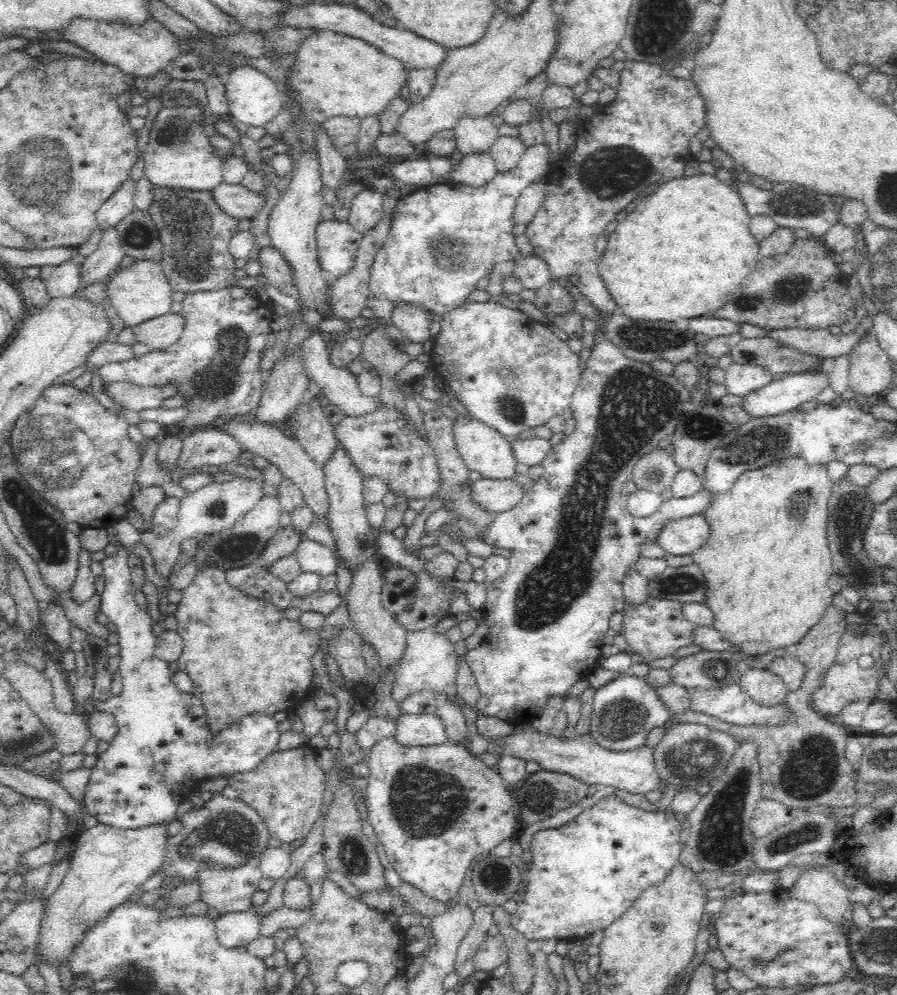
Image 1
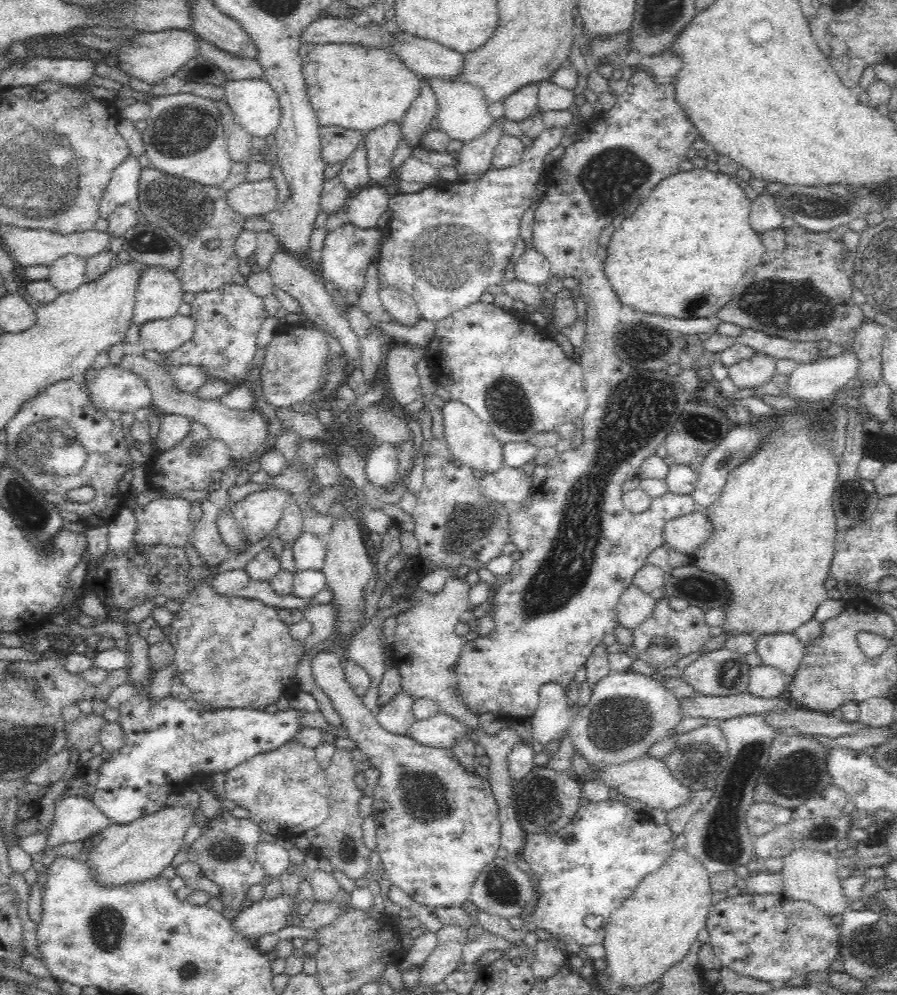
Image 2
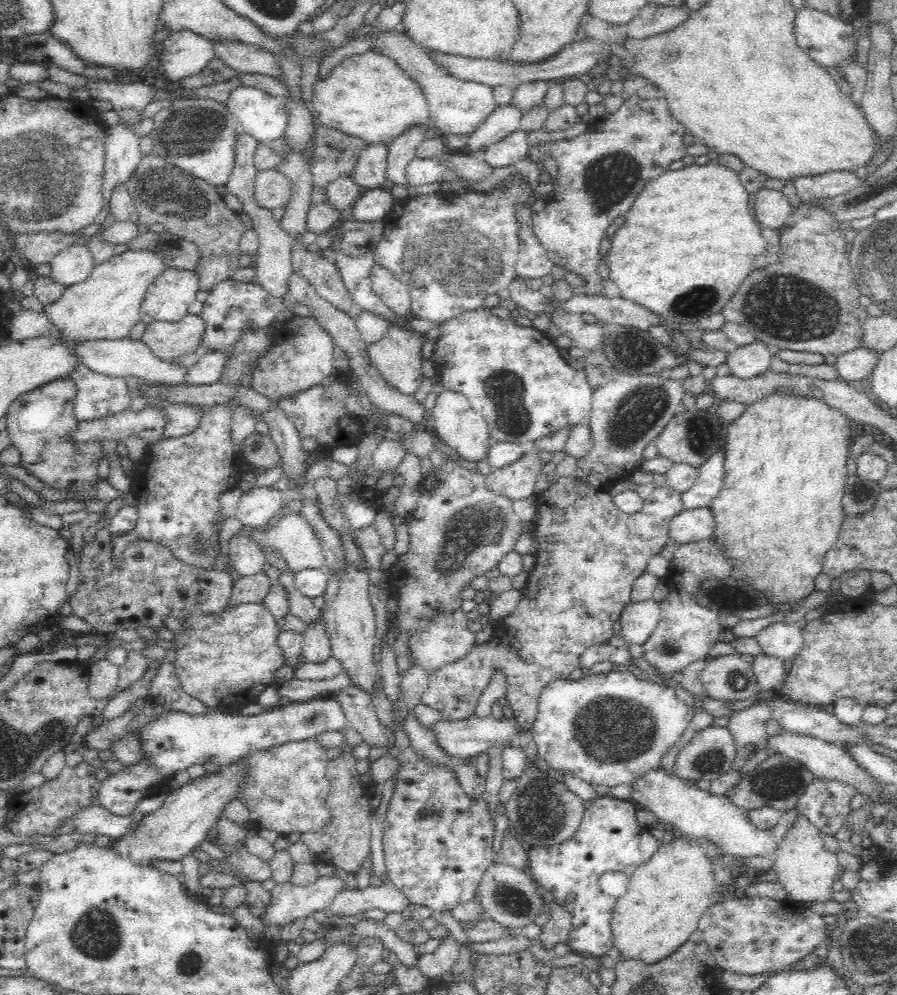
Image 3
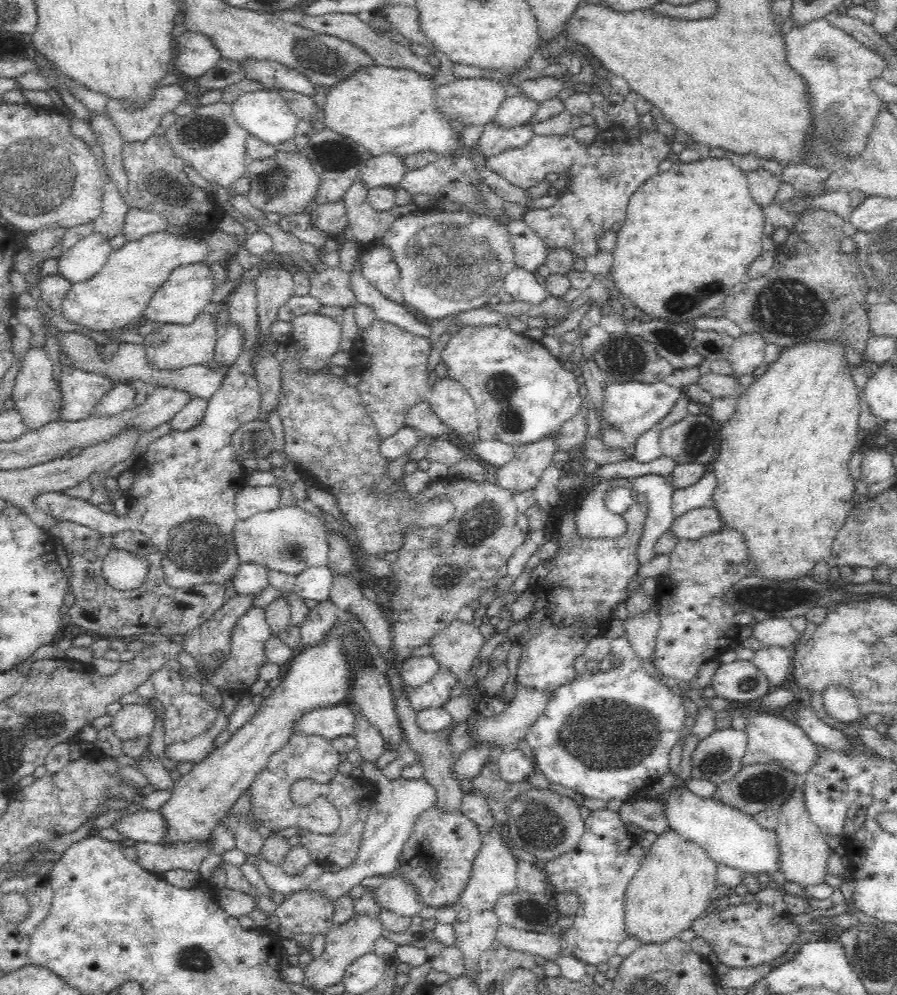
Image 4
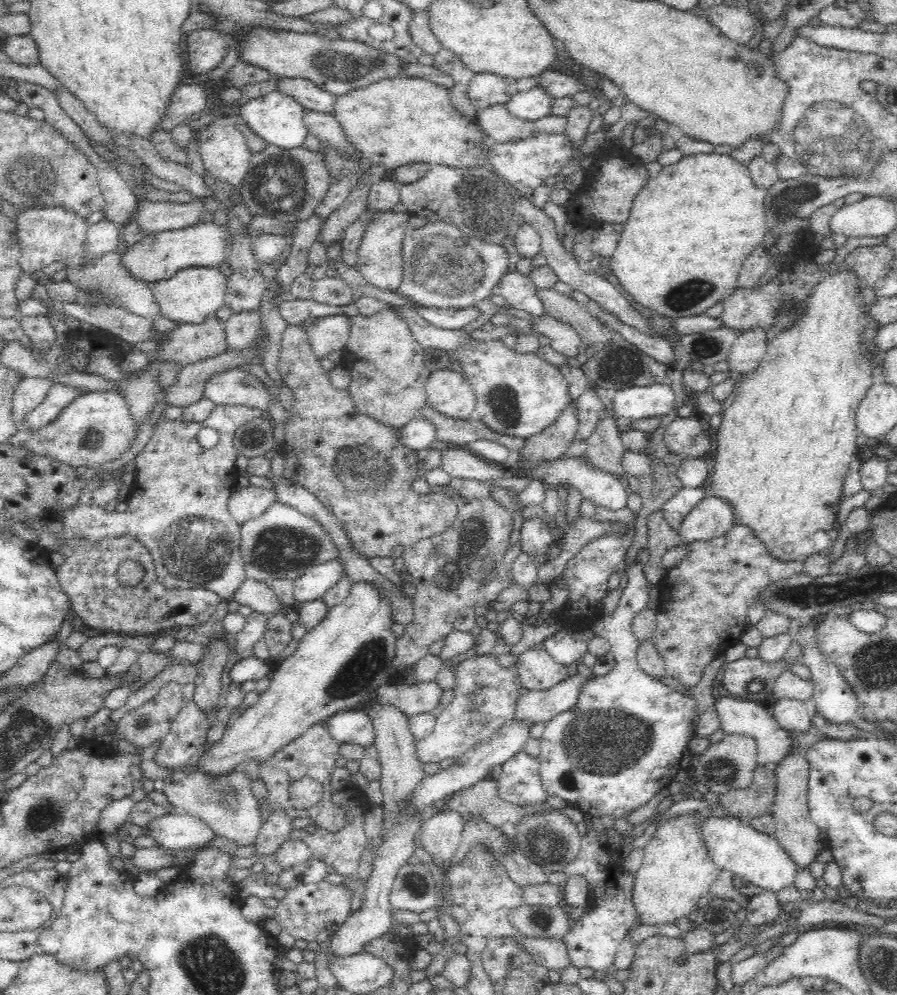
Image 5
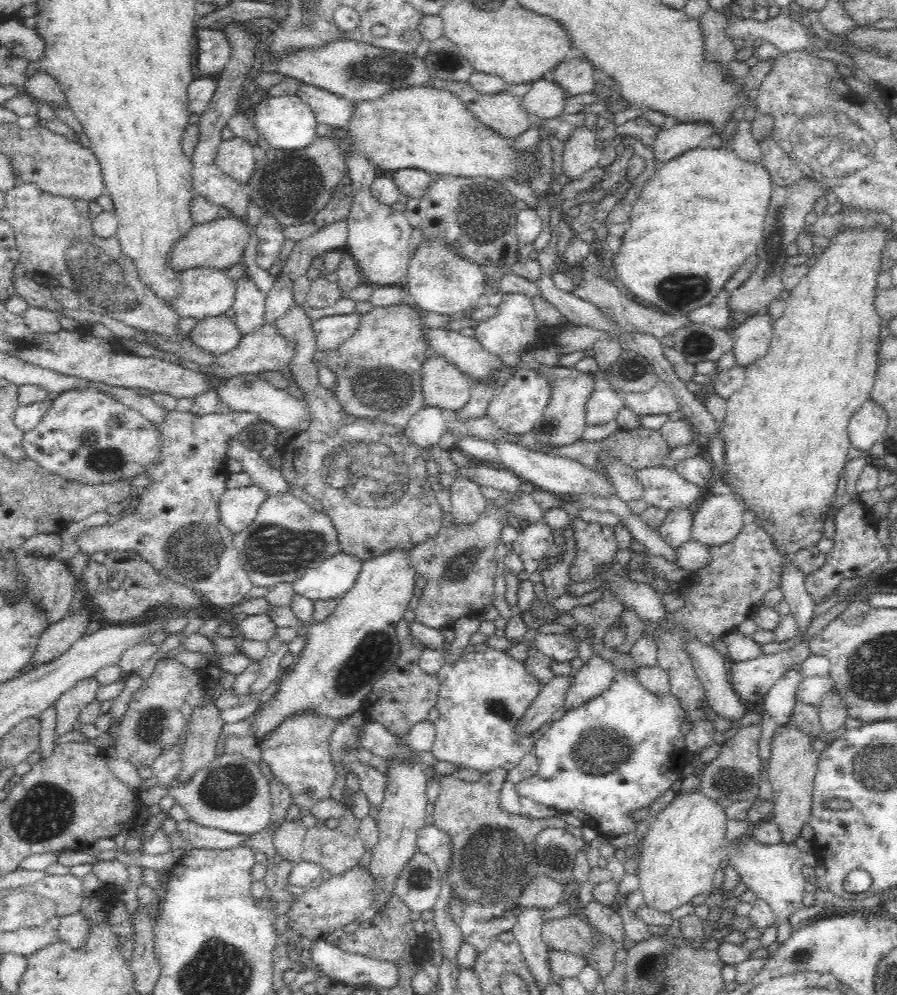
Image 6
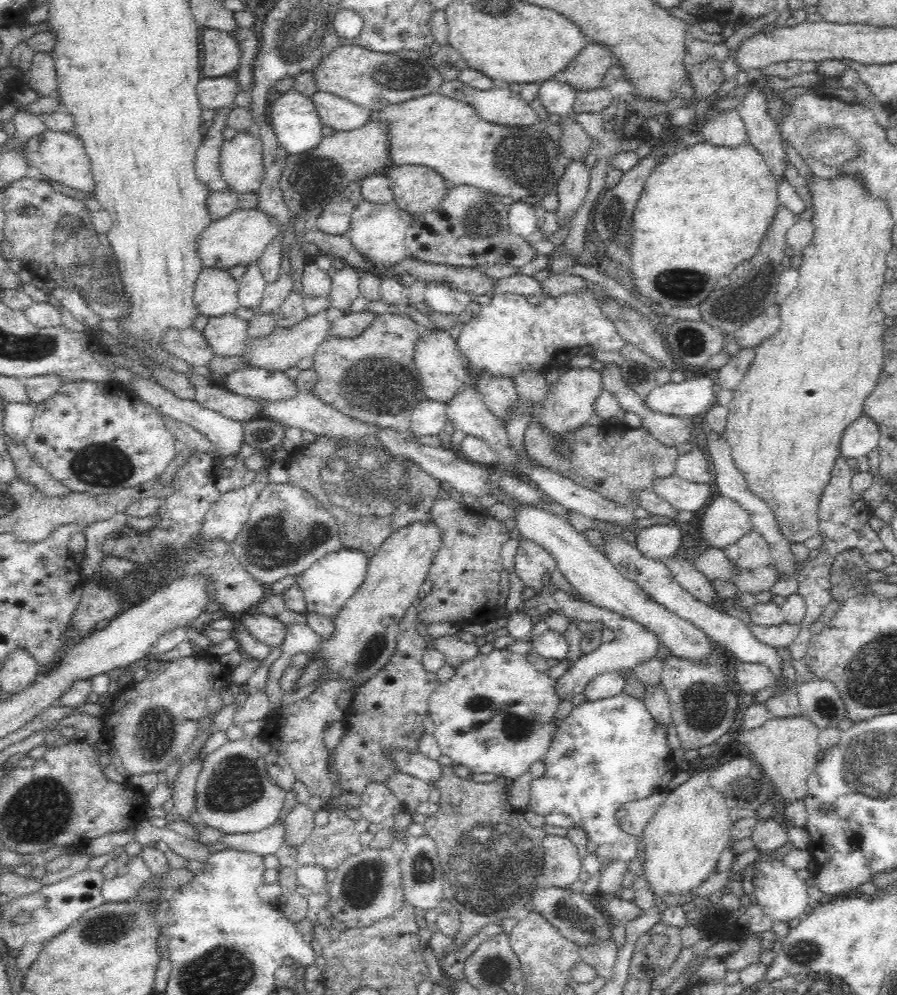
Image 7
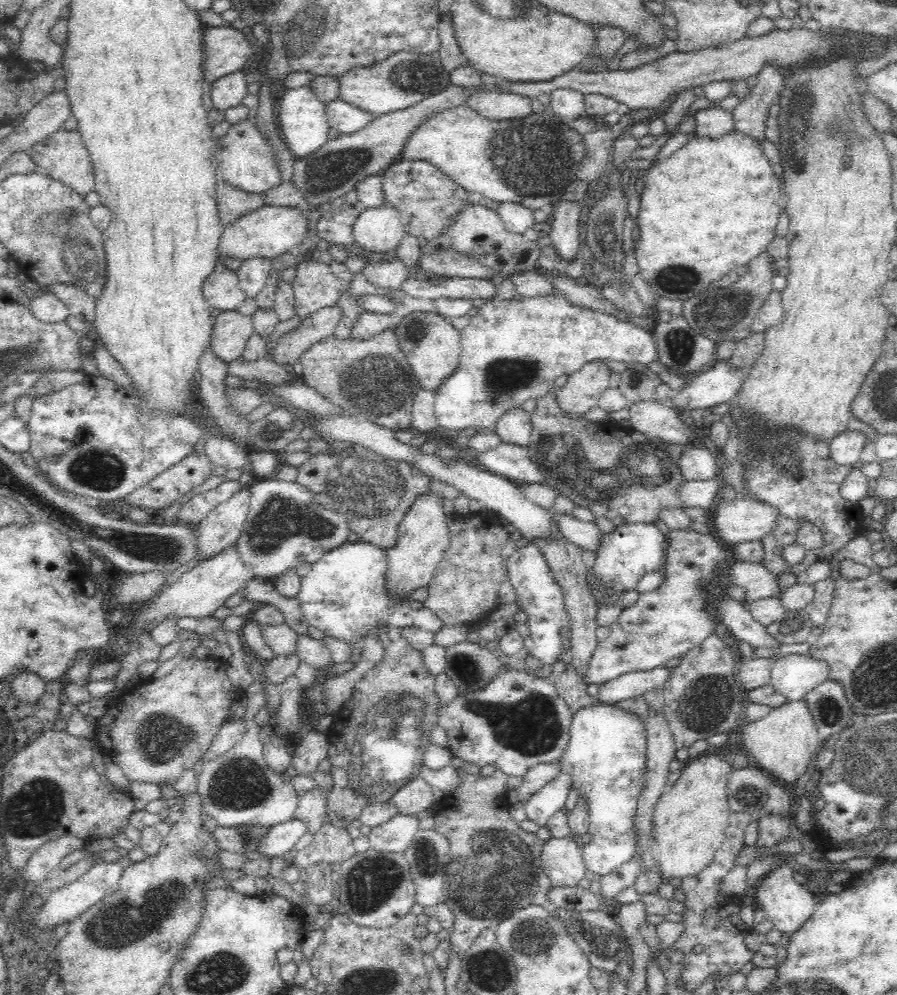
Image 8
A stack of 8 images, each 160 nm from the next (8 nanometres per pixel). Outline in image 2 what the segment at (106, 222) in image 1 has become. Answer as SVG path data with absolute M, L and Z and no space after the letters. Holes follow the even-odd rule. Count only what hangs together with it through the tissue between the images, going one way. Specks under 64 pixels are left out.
M129 151L128 156L115 166L108 186L104 190L99 204L100 218L107 219L120 204L134 204L141 170L138 158Z

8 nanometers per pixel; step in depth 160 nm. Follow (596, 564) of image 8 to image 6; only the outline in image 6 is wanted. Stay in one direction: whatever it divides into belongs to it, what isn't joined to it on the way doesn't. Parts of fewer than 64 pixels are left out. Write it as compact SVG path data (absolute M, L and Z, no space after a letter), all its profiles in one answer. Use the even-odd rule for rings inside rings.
M676 508L670 511L663 524L657 529L664 542L672 548L681 547L691 539L693 509Z

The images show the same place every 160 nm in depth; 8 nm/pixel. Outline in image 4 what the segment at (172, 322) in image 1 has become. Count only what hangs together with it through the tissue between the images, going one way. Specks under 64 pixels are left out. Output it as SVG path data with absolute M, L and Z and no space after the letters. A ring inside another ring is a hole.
M200 313L194 322L187 325L160 324L148 336L145 336L143 347L146 351L148 365L153 370L182 370L185 366L204 365L214 360L215 342L218 338L215 317L209 313Z

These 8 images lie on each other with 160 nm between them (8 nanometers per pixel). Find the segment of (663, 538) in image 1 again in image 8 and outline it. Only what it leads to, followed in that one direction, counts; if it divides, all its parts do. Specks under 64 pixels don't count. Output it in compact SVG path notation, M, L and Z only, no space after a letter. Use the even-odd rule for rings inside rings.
M738 497L733 501L717 502L714 509L714 530L716 538L727 547L741 542L761 541L766 535L773 533L777 528L777 521L780 517L780 511L771 504Z

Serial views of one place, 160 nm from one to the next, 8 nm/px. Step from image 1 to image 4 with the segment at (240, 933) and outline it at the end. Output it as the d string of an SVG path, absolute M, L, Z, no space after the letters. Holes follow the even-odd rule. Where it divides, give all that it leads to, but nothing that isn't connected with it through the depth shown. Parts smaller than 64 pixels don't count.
M364 761L360 767L363 770L362 778L377 786L379 791L368 807L369 815L362 832L357 858L351 866L341 869L340 872L324 873L324 876L308 889L320 891L332 901L350 893L351 889L360 885L365 878L378 876L378 874L391 874L396 868L399 855L404 850L405 842L413 831L416 819L437 802L436 789L424 777L418 780L406 780L400 776L392 780L386 778L374 763Z

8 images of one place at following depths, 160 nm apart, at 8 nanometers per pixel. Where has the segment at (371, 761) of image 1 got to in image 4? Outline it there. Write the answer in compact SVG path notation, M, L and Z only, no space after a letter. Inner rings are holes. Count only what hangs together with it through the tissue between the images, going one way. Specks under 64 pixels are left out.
M329 599L319 602L314 608L308 610L300 627L301 646L316 644L322 640L324 634L334 626L337 618L341 616L336 605ZM434 804L416 819L400 859L403 878L418 889L424 905L438 909L459 903L460 892L466 887L472 871L473 859L480 851L480 838L476 823L466 818L458 809L444 813Z

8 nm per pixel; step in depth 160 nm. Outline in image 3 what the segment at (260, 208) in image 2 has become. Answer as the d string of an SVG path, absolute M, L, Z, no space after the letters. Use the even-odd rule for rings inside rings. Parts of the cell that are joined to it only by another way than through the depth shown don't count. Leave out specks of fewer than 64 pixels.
M257 170L255 175L255 199L260 206L269 209L285 208L291 201L293 186L286 173L271 170Z

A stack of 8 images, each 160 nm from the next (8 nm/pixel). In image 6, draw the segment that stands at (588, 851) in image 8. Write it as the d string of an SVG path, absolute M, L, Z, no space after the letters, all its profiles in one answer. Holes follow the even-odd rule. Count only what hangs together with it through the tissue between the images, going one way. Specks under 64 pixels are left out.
M618 671L615 674L614 682L609 686L608 690L605 690L600 696L587 700L575 709L569 709L560 720L554 721L550 728L544 731L544 734L537 737L533 751L537 756L539 767L536 774L516 785L518 794L534 801L534 803L538 803L538 805L544 806L544 808L554 809L558 813L571 814L578 818L583 826L589 826L604 837L620 837L624 834L630 834L634 832L637 824L628 817L628 812L650 806L666 790L677 787L682 779L681 771L686 760L691 756L684 749L684 741L682 741L684 740L684 734L680 732L680 726L682 726L684 720L684 709L680 707L680 701L672 693L668 692L668 695L654 695L642 687L636 675Z

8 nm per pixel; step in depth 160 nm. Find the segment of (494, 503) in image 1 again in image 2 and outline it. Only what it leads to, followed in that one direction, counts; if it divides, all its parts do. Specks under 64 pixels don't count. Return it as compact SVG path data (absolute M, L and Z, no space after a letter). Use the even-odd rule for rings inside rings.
M502 467L479 478L479 490L488 500L506 504L520 503L535 489L522 468Z

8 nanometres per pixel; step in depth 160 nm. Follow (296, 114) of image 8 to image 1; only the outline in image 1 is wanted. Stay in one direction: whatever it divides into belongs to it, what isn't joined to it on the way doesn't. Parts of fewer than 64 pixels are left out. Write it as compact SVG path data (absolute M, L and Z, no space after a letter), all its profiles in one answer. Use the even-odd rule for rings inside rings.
M250 65L231 69L225 84L225 97L229 104L229 114L248 127L264 127L282 109L282 96L274 80Z

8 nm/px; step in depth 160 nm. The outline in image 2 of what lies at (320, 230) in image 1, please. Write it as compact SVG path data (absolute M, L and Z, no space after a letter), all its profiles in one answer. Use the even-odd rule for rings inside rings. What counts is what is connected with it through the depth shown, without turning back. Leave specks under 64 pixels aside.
M346 221L343 226L336 228L325 236L324 246L321 251L321 267L323 276L333 282L337 288L356 293L358 298L364 290L365 274L368 265L376 262L384 230L374 228L358 228Z

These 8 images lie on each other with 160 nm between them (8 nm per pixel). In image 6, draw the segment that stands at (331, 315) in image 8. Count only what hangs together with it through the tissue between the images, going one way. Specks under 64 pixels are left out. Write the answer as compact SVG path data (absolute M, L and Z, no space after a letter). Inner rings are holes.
M264 324L256 330L243 335L242 340L238 343L236 348L230 352L217 355L217 359L211 367L203 368L203 373L208 376L220 376L220 379L230 379L231 376L240 374L259 374L266 371L278 371L289 366L290 361L295 355L295 346L293 342L288 342L275 327L274 324Z

